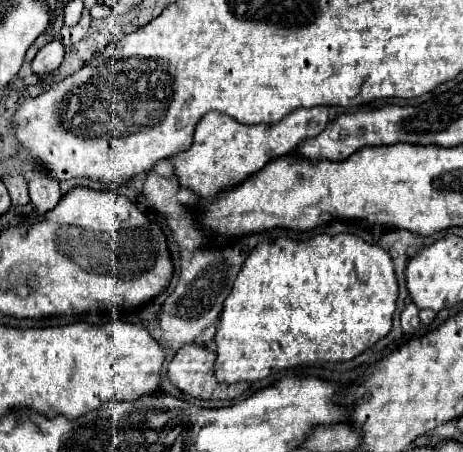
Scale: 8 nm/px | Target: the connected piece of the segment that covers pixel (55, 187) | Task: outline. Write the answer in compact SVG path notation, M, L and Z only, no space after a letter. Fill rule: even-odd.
M42 169L32 171L32 175L28 179L28 191L30 191L30 201L34 203L38 213L46 213L46 211L54 209L62 197L58 179L50 177Z

